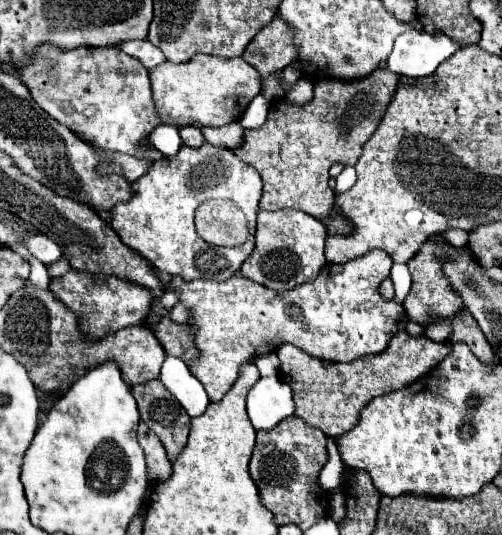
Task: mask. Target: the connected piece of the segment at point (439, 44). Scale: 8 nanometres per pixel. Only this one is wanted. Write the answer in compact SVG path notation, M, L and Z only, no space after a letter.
M408 30L396 38L394 50L388 56L388 70L408 78L426 78L458 48L454 40L440 32L428 34Z

